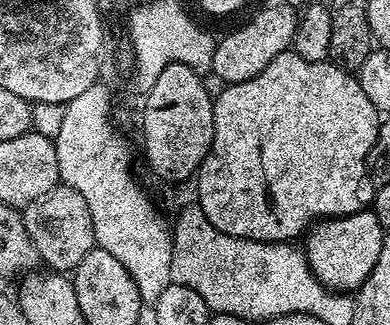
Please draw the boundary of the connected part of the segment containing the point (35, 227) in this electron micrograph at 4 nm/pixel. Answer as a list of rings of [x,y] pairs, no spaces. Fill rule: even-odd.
[[[62,183],[51,187],[51,191],[39,195],[39,199],[25,206],[21,218],[27,227],[27,235],[31,235],[31,243],[35,243],[38,258],[44,264],[46,261],[50,270],[68,274],[79,263],[83,263],[83,255],[87,255],[96,246],[90,208],[74,187]]]

